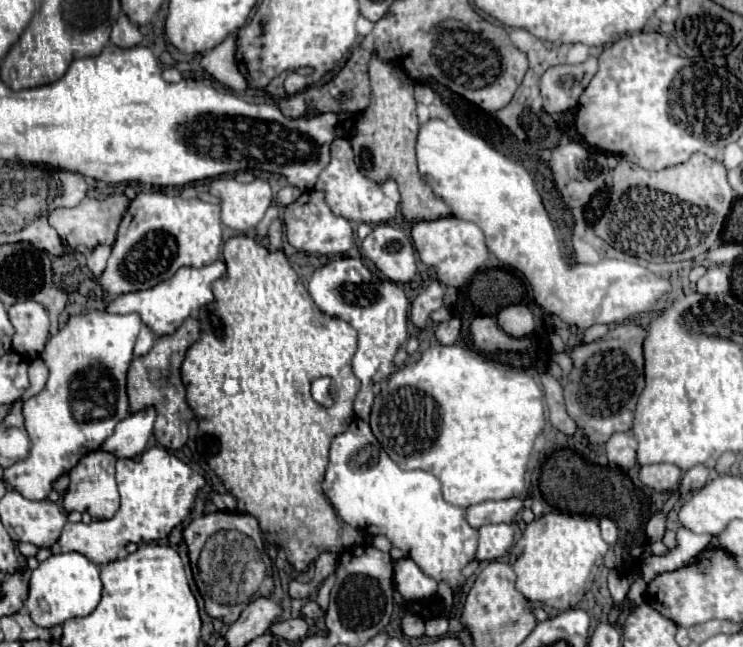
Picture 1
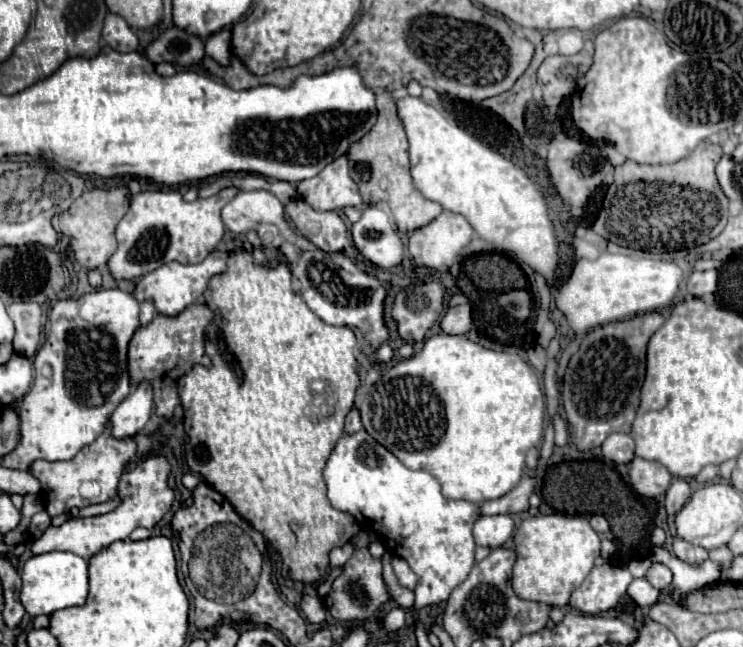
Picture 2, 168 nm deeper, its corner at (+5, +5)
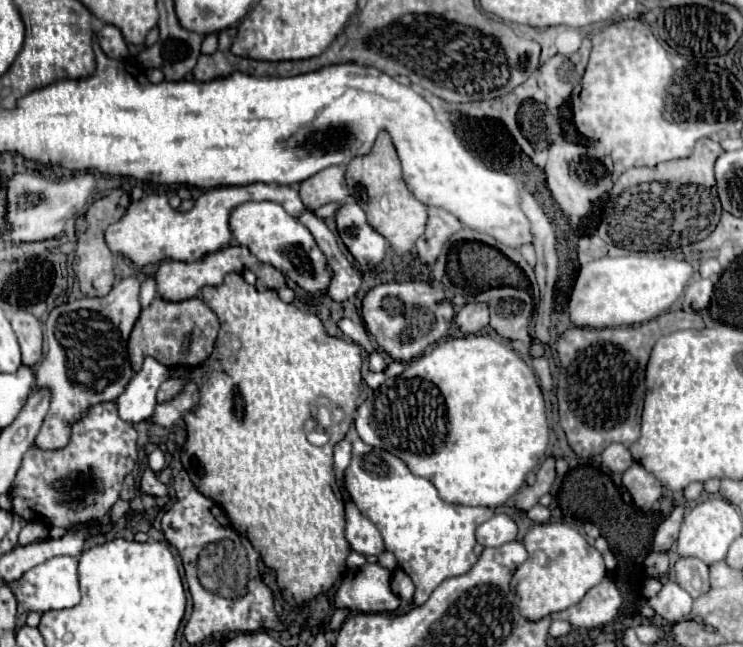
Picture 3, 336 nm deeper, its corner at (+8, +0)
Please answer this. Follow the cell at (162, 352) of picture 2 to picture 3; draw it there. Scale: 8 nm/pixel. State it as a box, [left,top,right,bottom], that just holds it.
[127,298,221,372]

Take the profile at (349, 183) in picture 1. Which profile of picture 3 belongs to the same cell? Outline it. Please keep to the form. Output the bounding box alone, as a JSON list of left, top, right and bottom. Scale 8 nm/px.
[299,166,349,212]

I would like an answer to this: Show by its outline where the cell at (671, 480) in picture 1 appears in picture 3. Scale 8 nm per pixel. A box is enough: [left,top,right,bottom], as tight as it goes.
[623,462,663,510]

